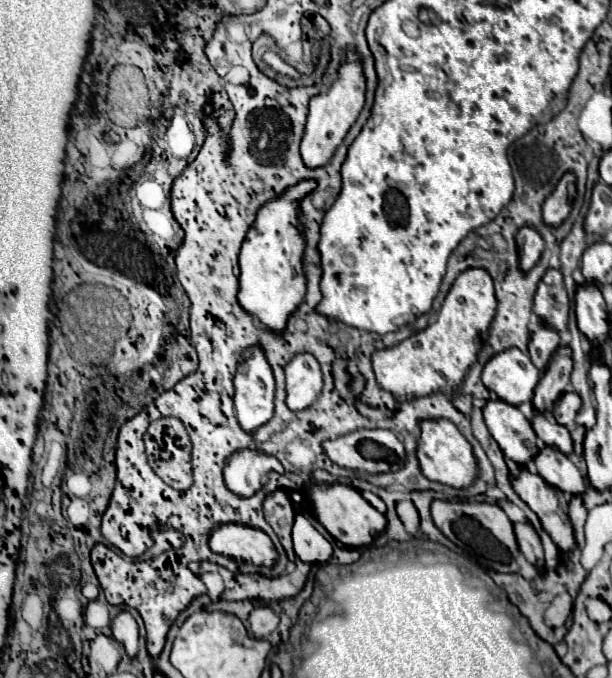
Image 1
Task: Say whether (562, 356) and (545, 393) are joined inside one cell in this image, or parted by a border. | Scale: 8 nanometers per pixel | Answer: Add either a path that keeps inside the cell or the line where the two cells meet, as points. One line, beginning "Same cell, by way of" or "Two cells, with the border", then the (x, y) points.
Same cell, by way of (550, 375)

